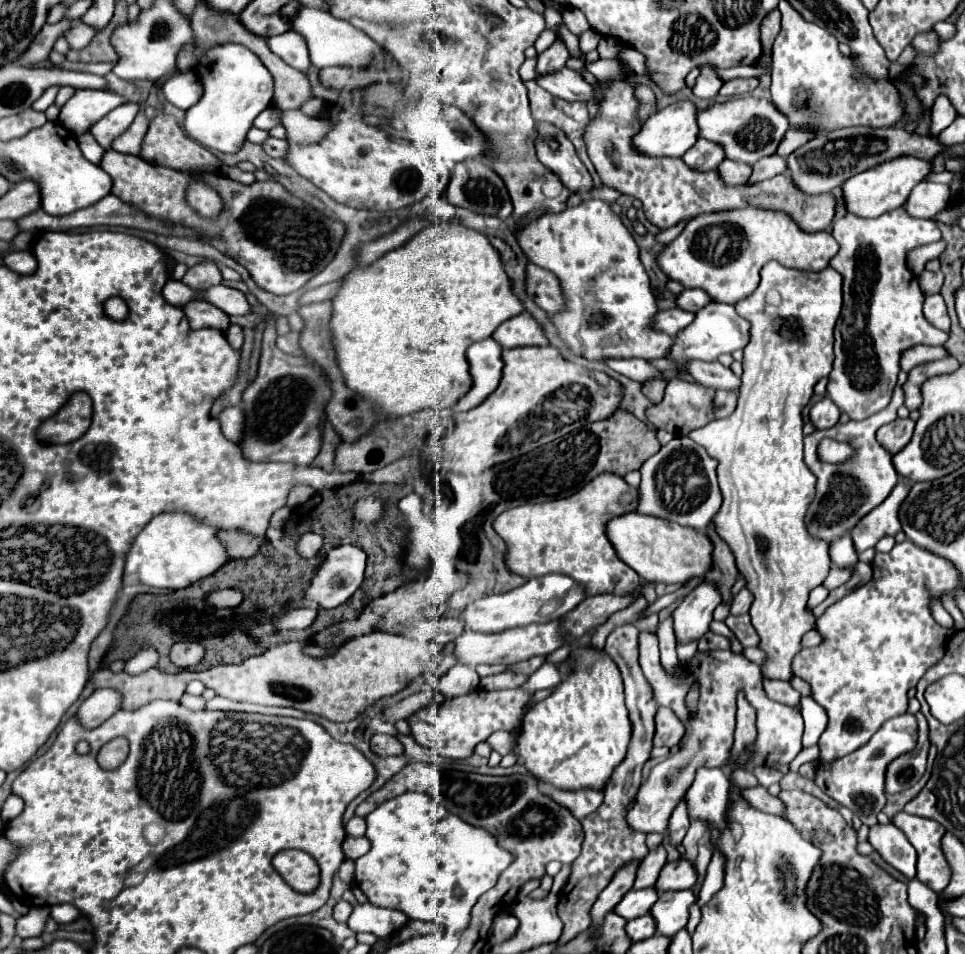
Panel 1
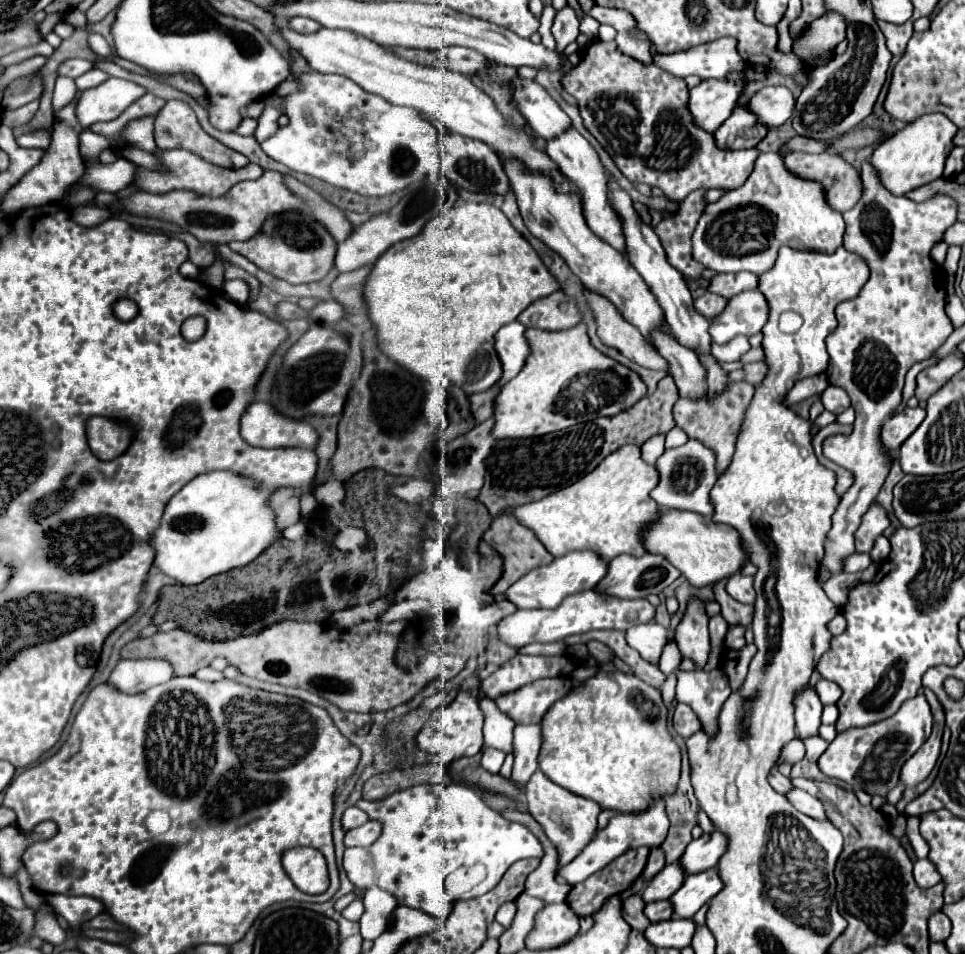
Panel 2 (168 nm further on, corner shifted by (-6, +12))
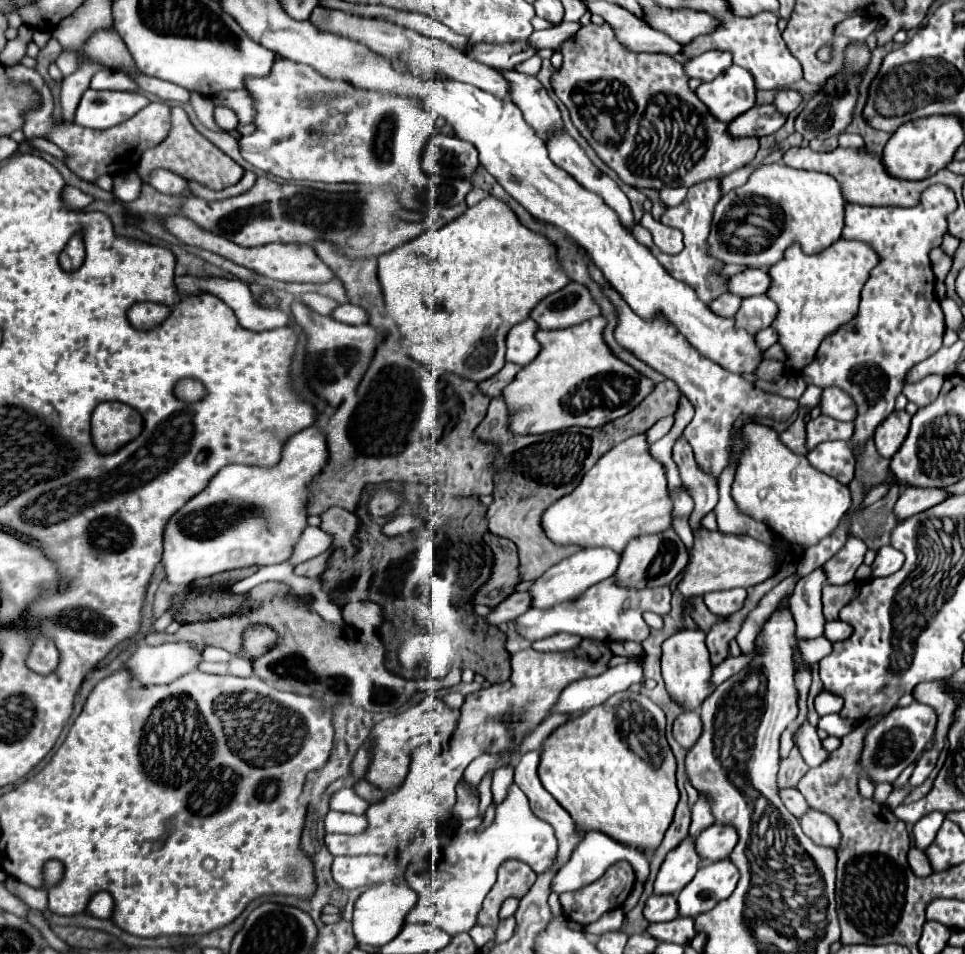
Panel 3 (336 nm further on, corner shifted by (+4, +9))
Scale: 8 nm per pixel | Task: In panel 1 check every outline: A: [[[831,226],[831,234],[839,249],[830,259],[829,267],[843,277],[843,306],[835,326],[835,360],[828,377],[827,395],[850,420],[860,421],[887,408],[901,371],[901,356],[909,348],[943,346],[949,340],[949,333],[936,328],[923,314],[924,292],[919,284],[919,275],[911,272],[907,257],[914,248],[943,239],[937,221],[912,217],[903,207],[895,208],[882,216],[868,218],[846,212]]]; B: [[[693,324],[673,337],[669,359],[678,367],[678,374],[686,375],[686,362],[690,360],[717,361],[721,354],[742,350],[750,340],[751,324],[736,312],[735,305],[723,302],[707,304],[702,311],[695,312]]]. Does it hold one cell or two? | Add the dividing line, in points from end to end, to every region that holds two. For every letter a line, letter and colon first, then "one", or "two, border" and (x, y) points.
A: one
B: one

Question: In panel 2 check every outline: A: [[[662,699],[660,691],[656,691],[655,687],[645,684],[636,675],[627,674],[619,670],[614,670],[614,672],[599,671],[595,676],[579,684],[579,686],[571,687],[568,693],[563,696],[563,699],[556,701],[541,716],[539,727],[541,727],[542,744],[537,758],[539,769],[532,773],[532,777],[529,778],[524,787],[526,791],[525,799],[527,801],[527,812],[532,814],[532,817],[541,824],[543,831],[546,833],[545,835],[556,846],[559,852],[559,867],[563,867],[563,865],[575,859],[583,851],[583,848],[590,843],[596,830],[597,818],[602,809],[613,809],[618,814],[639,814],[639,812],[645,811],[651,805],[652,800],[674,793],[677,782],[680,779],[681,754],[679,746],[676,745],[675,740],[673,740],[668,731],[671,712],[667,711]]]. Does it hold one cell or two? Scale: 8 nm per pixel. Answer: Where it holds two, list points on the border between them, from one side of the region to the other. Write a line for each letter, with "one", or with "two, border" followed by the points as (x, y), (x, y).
A: two, border (538, 769), (553, 782), (565, 787), (574, 794), (582, 795), (596, 802), (601, 809)

